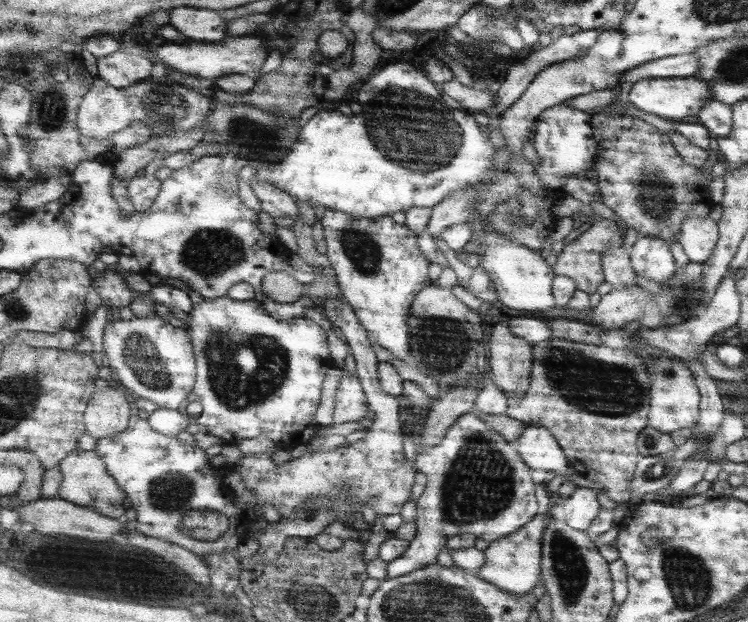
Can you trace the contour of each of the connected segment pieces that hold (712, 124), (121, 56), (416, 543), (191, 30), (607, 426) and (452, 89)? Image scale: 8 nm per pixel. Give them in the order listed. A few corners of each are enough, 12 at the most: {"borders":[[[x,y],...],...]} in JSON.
{"borders":[[[715,99],[695,118],[715,138],[730,133],[731,107]],[[121,48],[97,59],[98,76],[117,88],[157,67],[142,51]],[[472,412],[439,444],[415,534],[385,579],[435,563],[449,536],[490,543],[537,514],[530,468]],[[181,6],[171,24],[191,41],[218,43],[230,22],[220,11]],[[531,344],[505,416],[632,500],[649,375],[631,349]],[[454,78],[438,87],[469,113],[495,106],[495,93],[465,87]]]}

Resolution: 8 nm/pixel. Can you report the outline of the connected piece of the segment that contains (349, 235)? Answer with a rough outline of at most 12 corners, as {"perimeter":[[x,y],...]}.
{"perimeter":[[323,212],[324,256],[368,338],[409,352],[430,283],[416,235],[390,217]]}

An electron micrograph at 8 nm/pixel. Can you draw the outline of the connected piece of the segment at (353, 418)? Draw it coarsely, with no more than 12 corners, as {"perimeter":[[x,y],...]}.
{"perimeter":[[343,370],[332,424],[360,425],[367,411],[357,377]]}

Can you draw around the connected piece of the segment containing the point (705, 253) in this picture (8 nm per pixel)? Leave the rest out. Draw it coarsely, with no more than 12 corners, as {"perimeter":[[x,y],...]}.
{"perimeter":[[709,217],[681,222],[676,241],[688,262],[705,262],[718,240]]}

